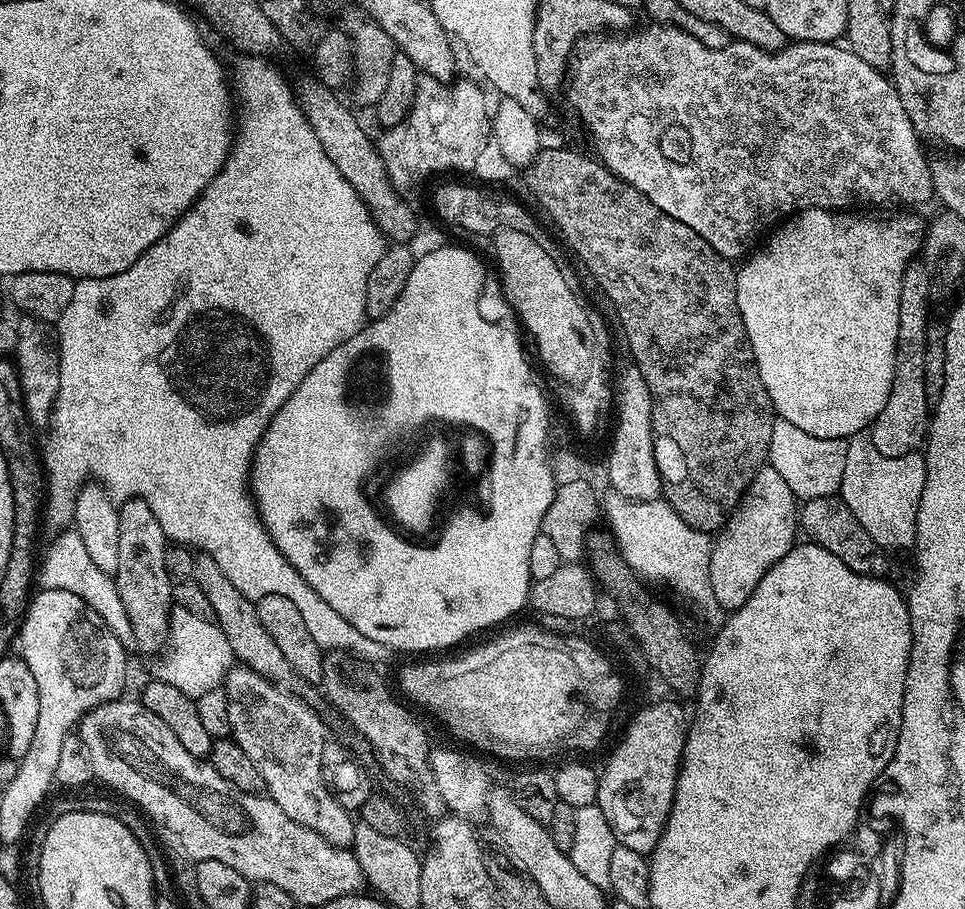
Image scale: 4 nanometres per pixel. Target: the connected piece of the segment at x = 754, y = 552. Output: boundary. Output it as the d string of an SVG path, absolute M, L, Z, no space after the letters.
M771 466L762 467L756 472L756 477L744 491L744 496L736 505L736 509L715 537L710 554L710 590L713 601L717 605L721 604L722 607L728 608L727 610L742 607L746 598L754 594L758 582L762 582L767 572L792 549L797 540L798 501L796 495L790 490L790 486L786 486L786 481L782 479L782 474L778 474L778 470L774 470Z

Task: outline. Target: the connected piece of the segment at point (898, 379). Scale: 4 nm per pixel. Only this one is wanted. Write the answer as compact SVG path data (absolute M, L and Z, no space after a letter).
M920 258L906 266L900 283L898 298L898 342L896 343L896 365L894 382L890 386L890 398L882 406L882 414L870 425L874 446L890 458L917 451L925 443L930 423L930 401L926 394L926 342L928 341L928 295L934 292L929 269Z

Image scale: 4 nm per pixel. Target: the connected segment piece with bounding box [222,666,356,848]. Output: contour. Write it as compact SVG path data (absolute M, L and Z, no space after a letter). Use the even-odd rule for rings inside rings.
M247 666L229 668L222 685L231 739L250 757L250 765L264 779L267 795L294 822L314 830L335 846L348 848L356 824L349 809L342 807L322 774L322 750L326 743L320 716L287 687L273 684Z

